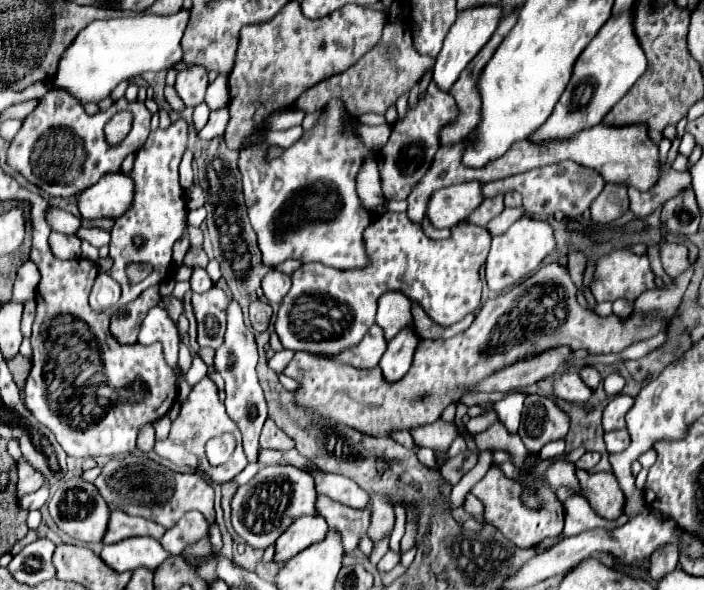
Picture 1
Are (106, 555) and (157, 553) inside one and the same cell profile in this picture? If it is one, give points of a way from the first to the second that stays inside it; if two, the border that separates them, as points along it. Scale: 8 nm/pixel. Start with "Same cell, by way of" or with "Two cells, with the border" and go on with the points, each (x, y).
Same cell, by way of (123, 555)

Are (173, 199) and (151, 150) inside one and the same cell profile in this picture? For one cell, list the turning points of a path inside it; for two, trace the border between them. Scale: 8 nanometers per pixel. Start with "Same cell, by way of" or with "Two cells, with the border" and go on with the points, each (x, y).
Same cell, by way of (175, 191)

